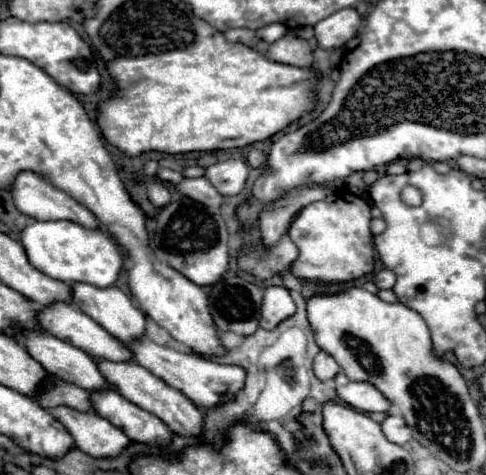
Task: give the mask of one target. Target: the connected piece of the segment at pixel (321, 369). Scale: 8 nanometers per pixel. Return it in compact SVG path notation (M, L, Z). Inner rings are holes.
M319 351L319 355L313 361L313 371L321 381L331 381L339 373L339 365L331 355Z

